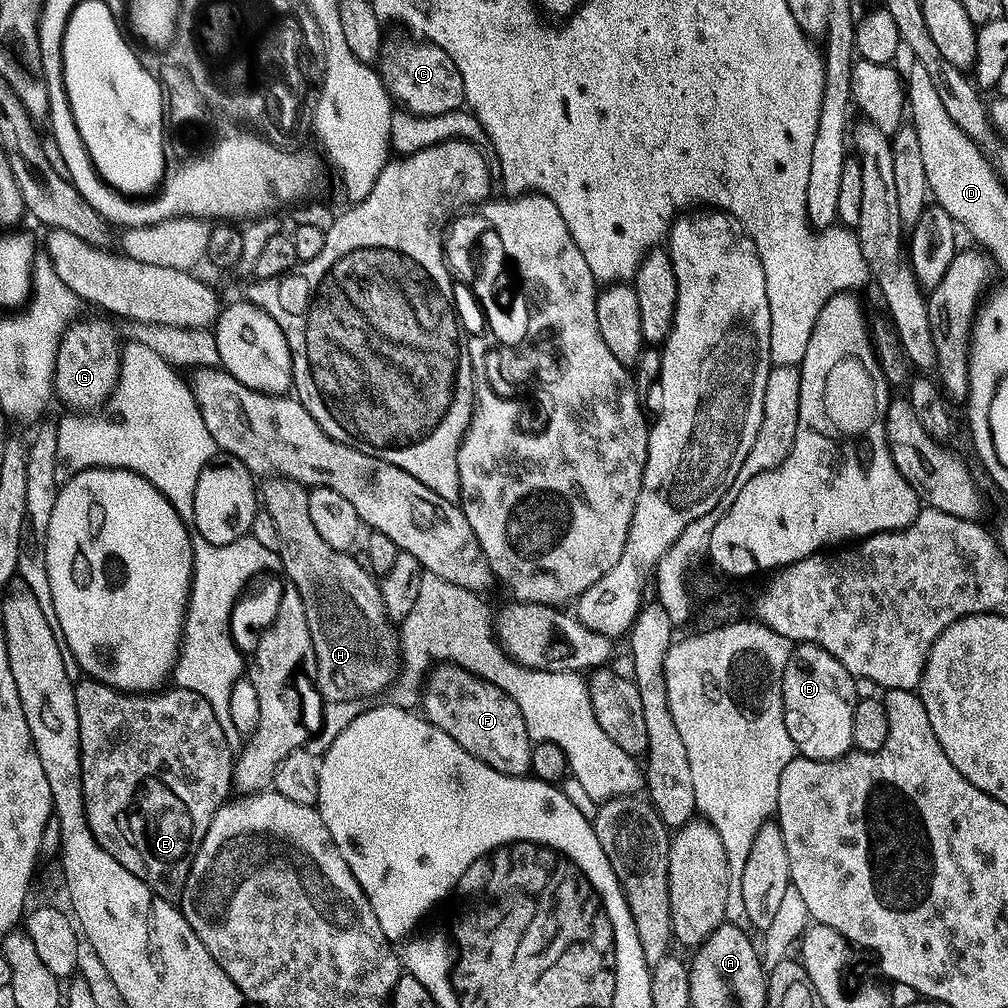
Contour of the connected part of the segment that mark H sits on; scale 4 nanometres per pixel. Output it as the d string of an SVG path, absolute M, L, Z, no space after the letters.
M270 476L263 481L262 484L262 508L270 514L270 518L274 520L275 529L277 530L277 538L280 543L280 568L282 572L288 575L287 583L298 590L298 594L302 598L302 606L306 606L306 626L310 626L310 642L314 646L314 658L316 659L316 675L314 683L316 691L325 701L330 700L354 700L359 701L360 696L372 696L375 692L383 693L389 687L389 684L397 678L398 669L401 665L400 657L400 637L397 629L394 627L392 620L388 617L388 610L385 607L383 595L380 593L380 585L377 577L359 559L358 561L348 552L339 552L334 550L334 546L329 546L322 534L318 534L318 530L314 526L314 521L310 519L310 504L308 502L309 489L303 484L287 480L281 476Z

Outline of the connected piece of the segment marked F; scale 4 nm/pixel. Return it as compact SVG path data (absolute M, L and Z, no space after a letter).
M440 662L427 673L419 707L425 720L438 726L438 730L446 730L446 734L450 734L450 738L454 738L454 742L458 742L462 750L474 754L474 758L486 762L486 766L511 776L526 776L531 773L534 741L528 736L526 724L518 706L498 686L486 682L481 676L476 676L457 664Z

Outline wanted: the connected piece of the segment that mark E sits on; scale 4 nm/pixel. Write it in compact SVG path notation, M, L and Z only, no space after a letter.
M82 678L75 685L82 794L90 830L102 850L110 858L118 858L150 890L167 900L179 901L202 838L206 838L214 814L234 788L234 752L228 749L225 725L216 717L214 706L194 690L168 686L147 694L121 694L91 678Z

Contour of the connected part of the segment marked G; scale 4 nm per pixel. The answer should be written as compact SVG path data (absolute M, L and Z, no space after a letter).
M92 316L89 320L79 320L69 324L60 338L60 350L56 353L54 392L58 400L68 407L65 409L88 414L99 409L116 389L116 381L120 379L122 339L111 324L111 319L99 320Z

